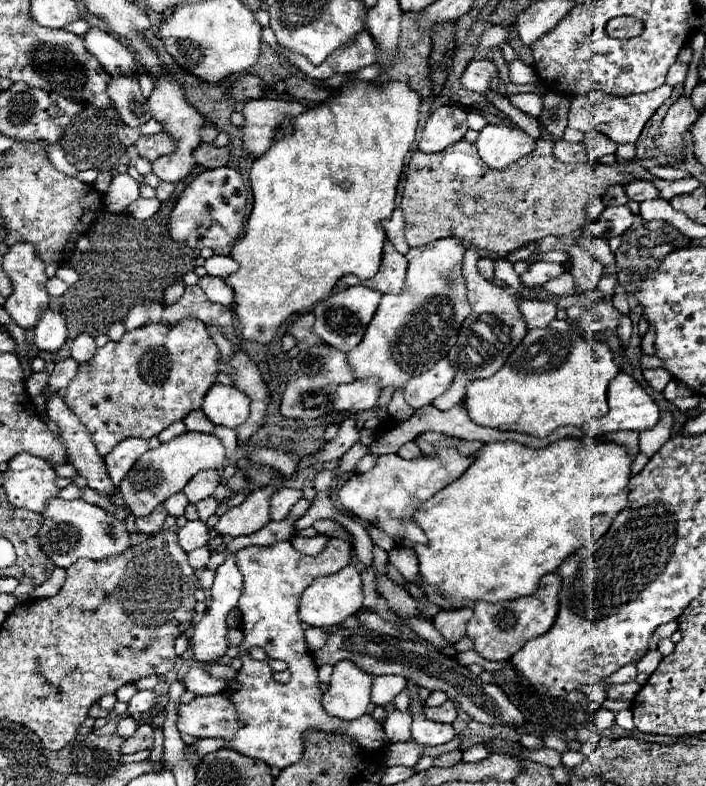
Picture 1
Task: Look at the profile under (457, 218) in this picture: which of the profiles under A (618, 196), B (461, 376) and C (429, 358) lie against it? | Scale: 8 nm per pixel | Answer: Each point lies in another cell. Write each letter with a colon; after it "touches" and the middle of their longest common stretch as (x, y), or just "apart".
A: touches (609, 186)
B: touches (474, 248)
C: touches (440, 238)

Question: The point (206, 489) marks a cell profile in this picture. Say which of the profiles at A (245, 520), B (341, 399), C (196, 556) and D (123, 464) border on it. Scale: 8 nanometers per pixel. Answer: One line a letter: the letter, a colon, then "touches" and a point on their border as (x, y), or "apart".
A: apart
B: apart
C: apart
D: apart

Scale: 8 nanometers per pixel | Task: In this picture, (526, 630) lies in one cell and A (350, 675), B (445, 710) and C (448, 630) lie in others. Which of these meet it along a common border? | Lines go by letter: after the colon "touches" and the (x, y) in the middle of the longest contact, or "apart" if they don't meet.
A: apart
B: apart
C: touches (468, 619)

